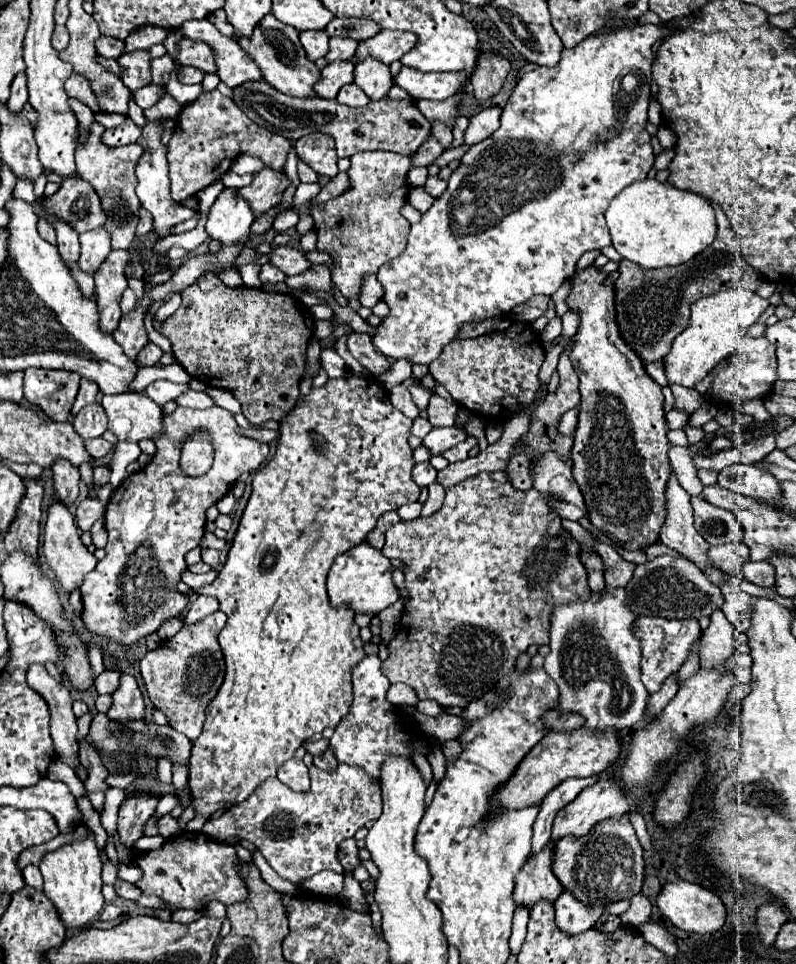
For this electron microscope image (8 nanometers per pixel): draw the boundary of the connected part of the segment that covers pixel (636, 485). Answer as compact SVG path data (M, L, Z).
M588 265L570 277L572 289L566 297L568 309L578 313L580 323L570 349L570 361L580 381L580 415L574 431L572 447L572 471L588 509L588 521L606 537L616 539L628 551L642 551L658 541L660 527L668 517L666 511L666 485L670 479L668 451L668 425L664 411L664 395L660 385L646 373L642 359L624 343L616 323L614 307L614 283L608 281L608 273Z

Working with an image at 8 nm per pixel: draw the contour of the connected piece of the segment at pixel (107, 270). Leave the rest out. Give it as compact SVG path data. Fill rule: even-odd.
M110 251L110 255L102 261L98 275L94 275L100 327L110 333L114 331L114 327L118 327L118 321L122 317L120 297L122 291L128 287L128 281L124 277L128 259L130 259L128 251Z

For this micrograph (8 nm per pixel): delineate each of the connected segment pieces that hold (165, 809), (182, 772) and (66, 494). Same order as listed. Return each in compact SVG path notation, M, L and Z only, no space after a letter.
M166 793L159 800L156 811L155 811L155 819L158 821L165 814L168 814L178 803L178 797L171 793Z
M174 765L174 777L172 777L172 783L174 783L174 791L182 791L186 785L188 785L188 765Z
M58 459L58 463L52 465L52 473L54 473L54 487L56 487L56 499L62 503L74 503L78 497L78 481L80 481L80 473L78 469L66 461L66 459Z

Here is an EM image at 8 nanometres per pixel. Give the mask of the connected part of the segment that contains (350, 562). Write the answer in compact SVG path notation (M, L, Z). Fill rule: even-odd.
M368 541L348 549L346 553L338 555L328 573L328 597L334 607L346 603L356 613L380 613L382 609L390 607L400 599L396 585L392 583L392 563L382 551L374 549Z

